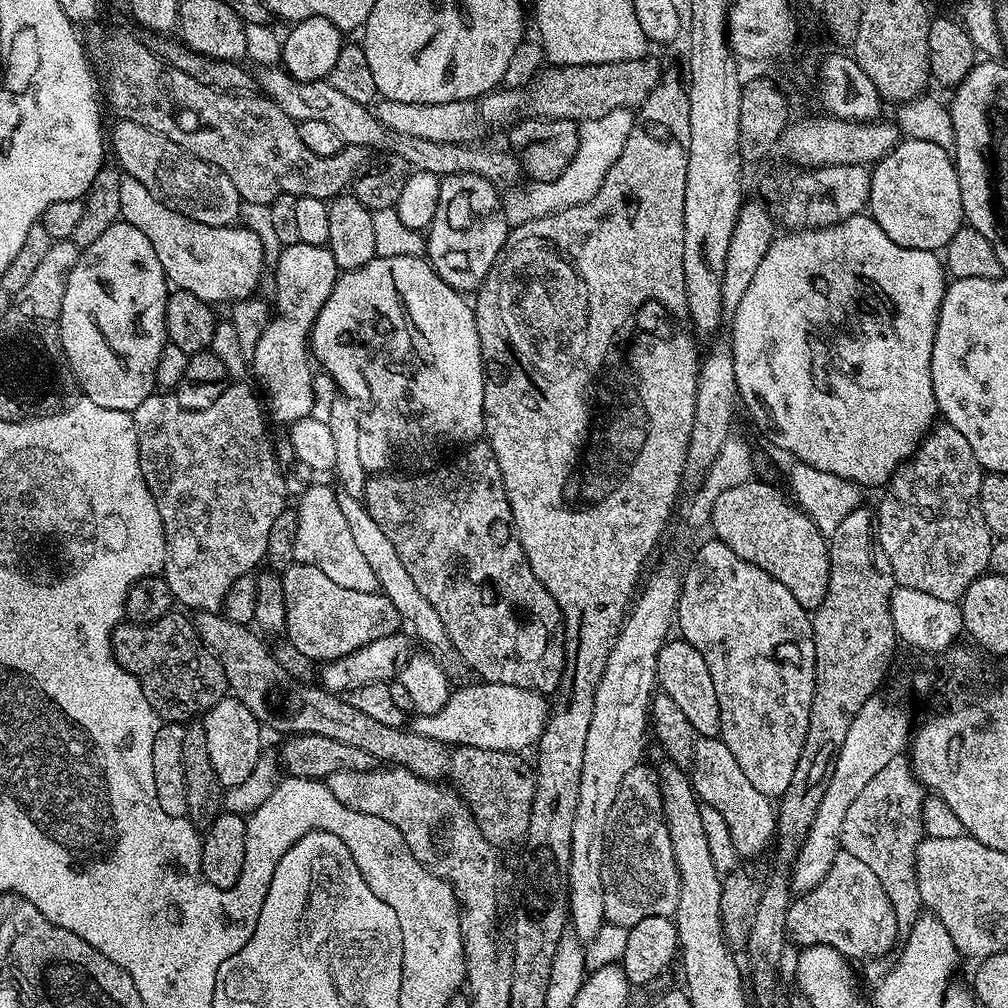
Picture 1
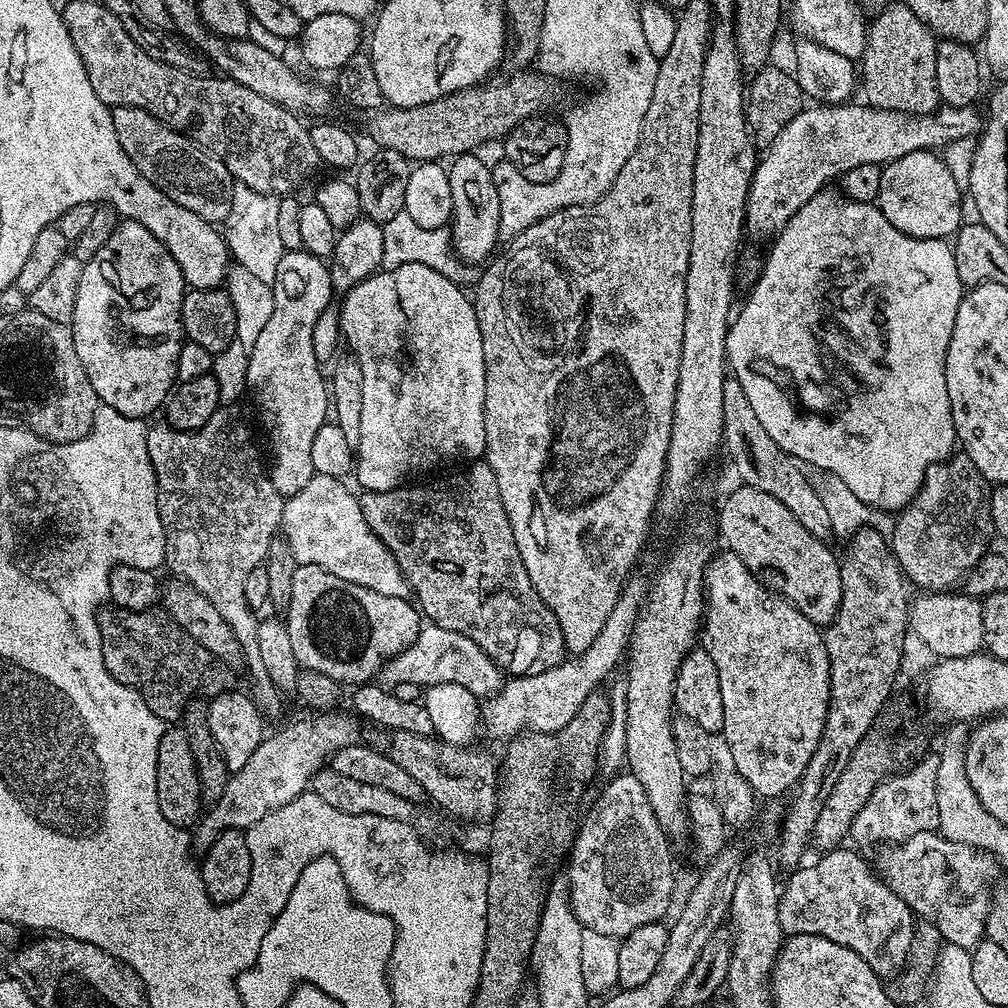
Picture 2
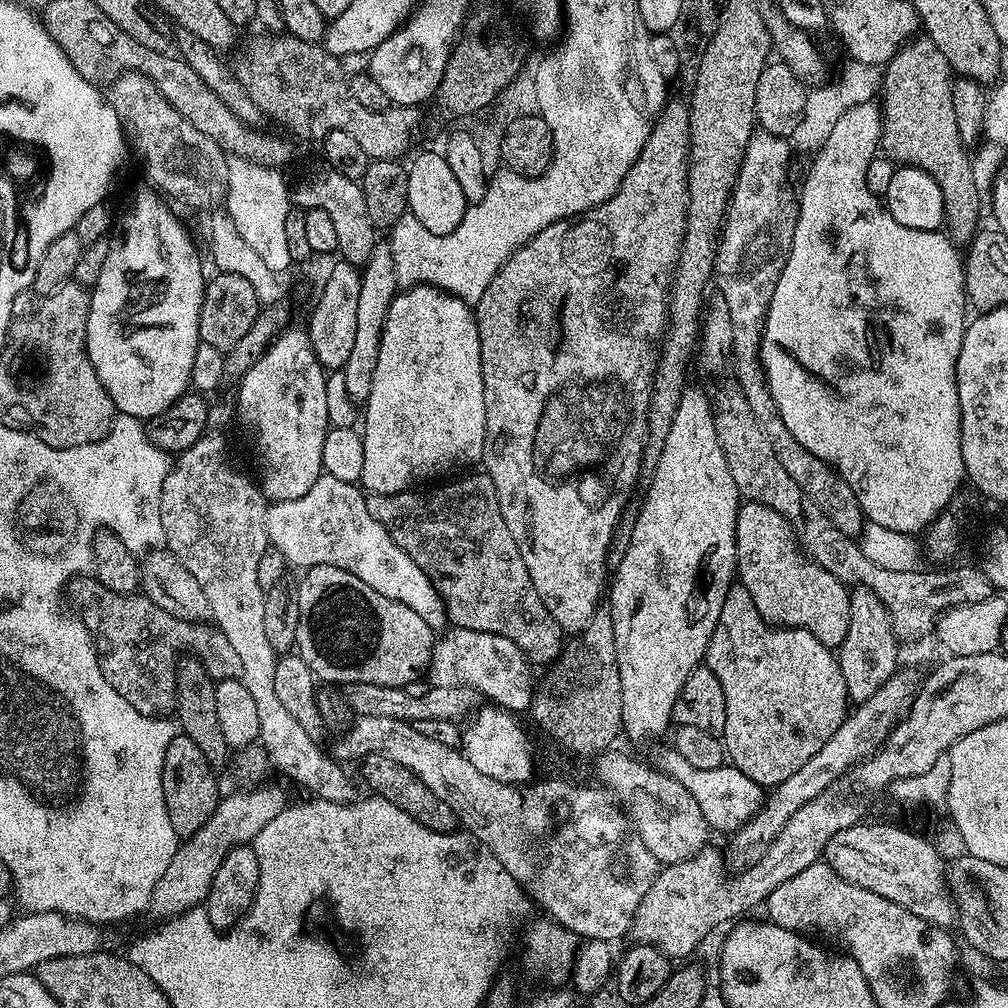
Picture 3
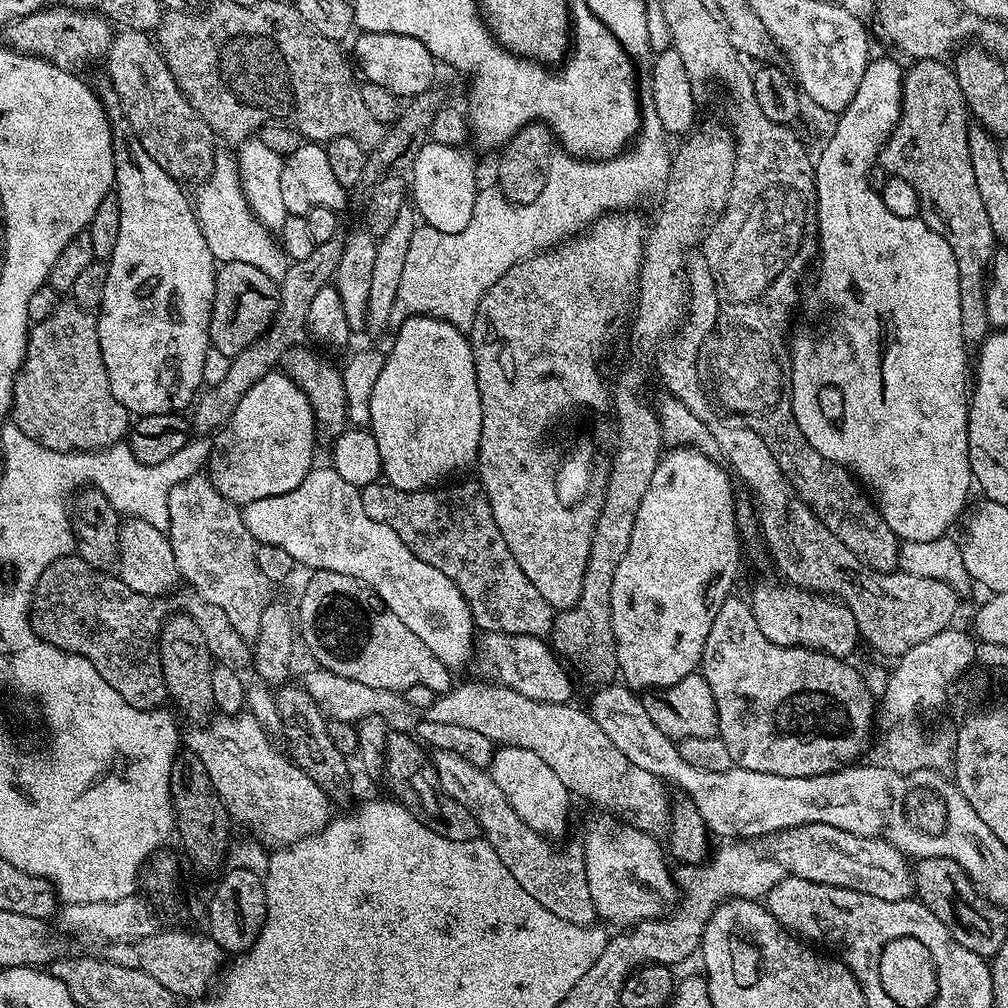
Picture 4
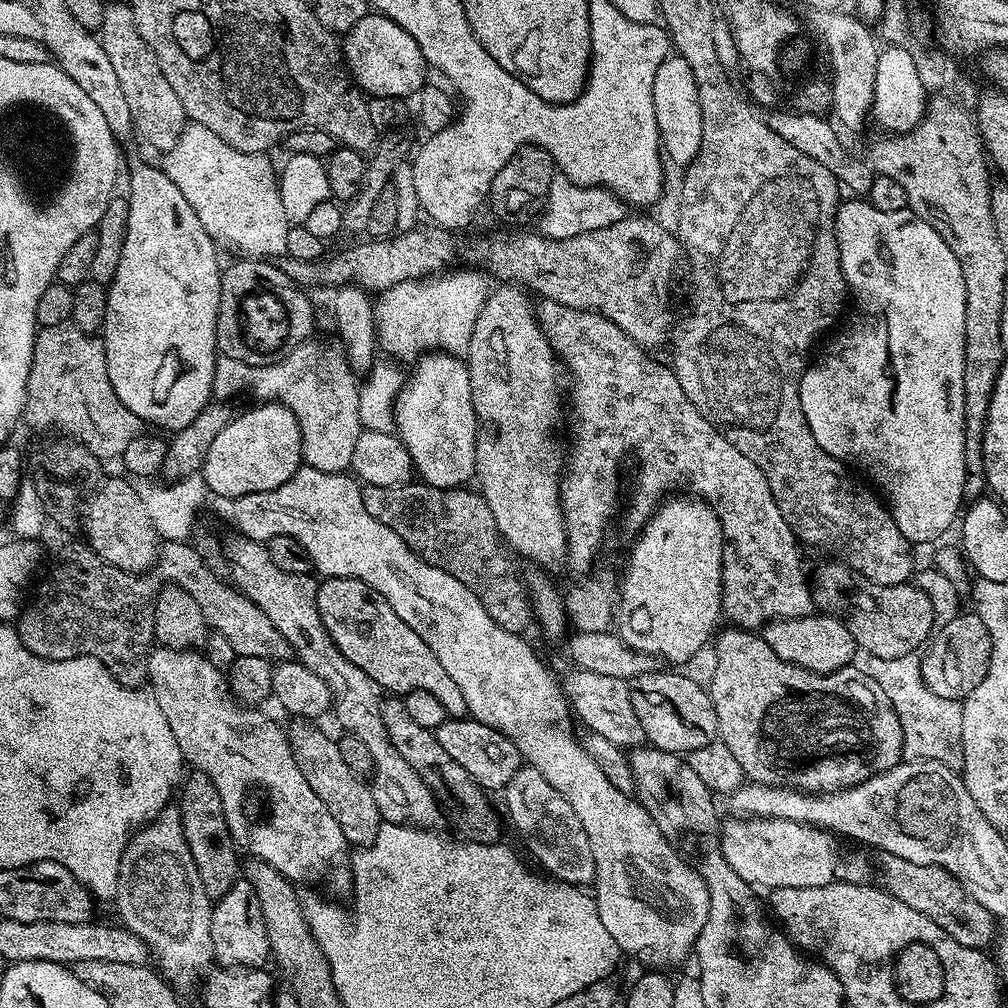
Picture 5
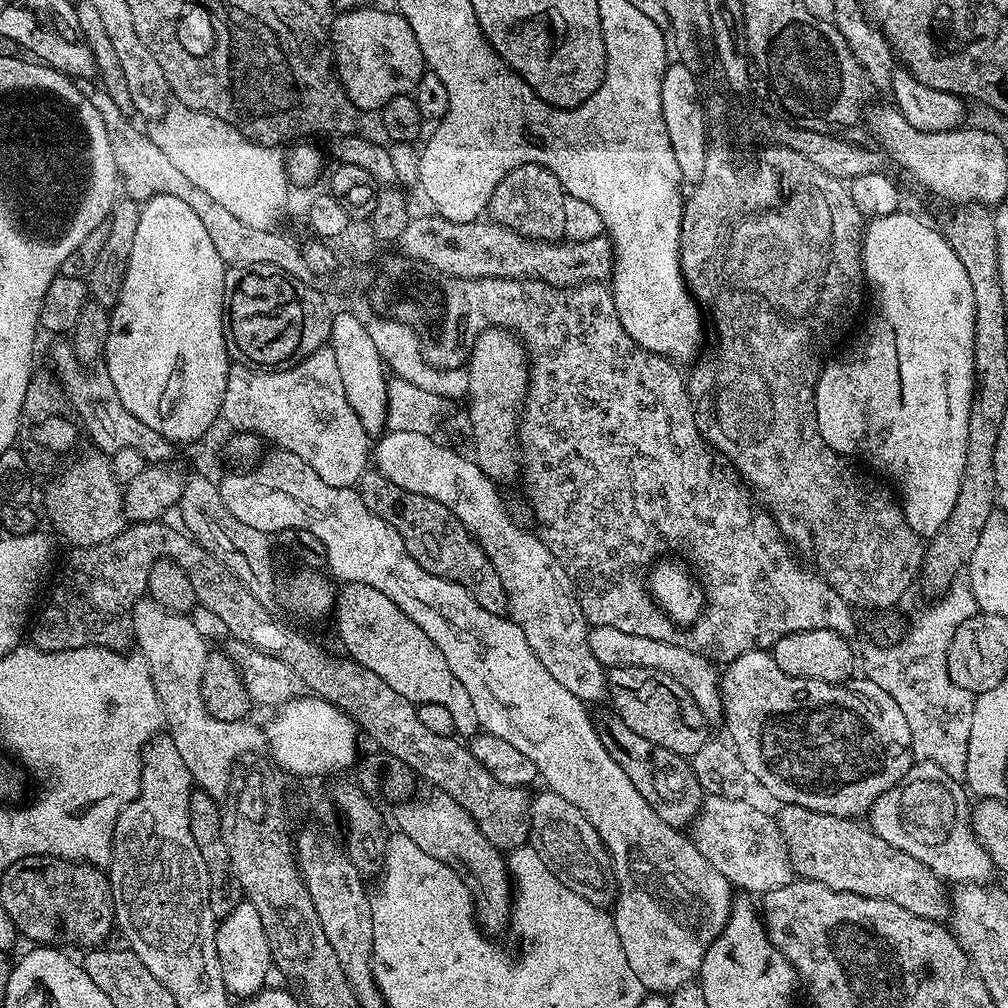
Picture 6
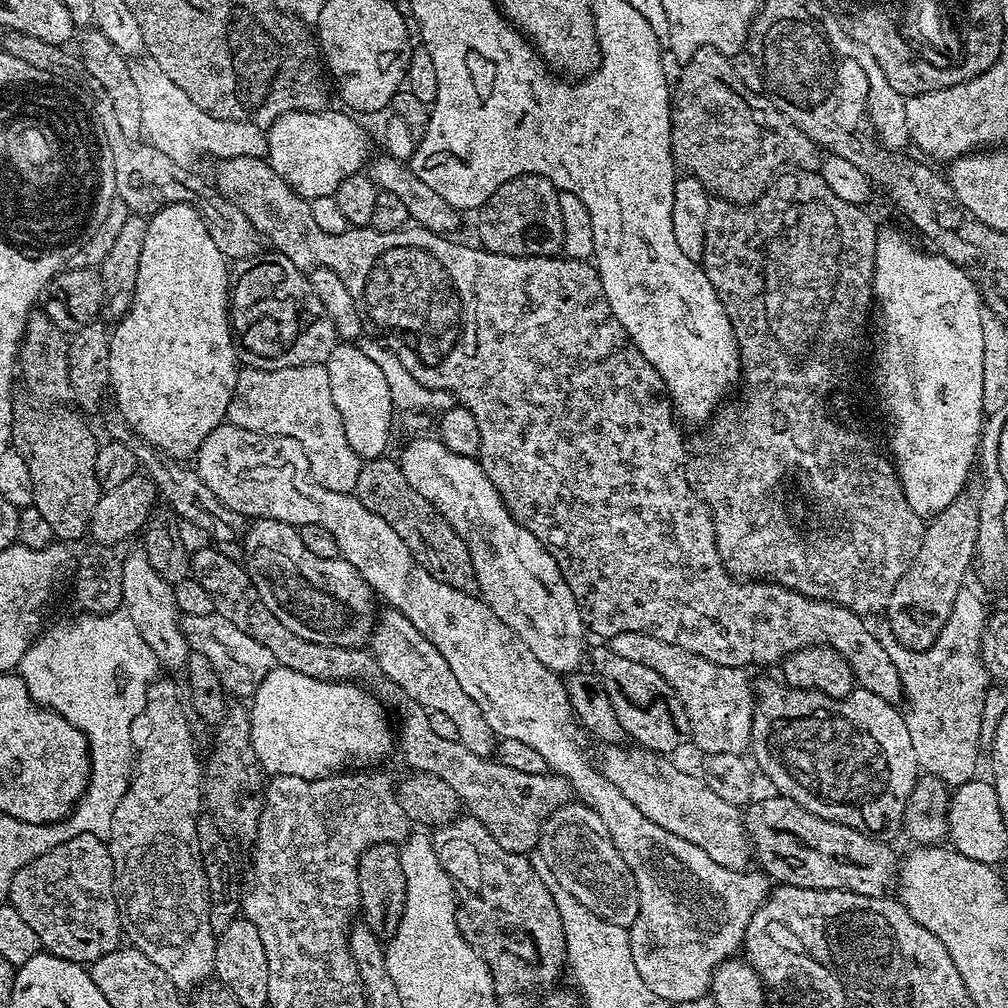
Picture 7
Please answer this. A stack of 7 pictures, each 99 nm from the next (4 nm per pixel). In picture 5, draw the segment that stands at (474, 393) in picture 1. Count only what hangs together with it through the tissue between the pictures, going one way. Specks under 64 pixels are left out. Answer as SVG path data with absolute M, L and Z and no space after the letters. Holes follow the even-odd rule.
M436 350L431 354L424 354L415 361L414 367L416 369L410 372L407 377L406 383L401 392L397 394L395 405L395 435L400 437L401 442L406 446L406 450L410 454L412 459L412 466L415 475L419 477L421 481L435 488L458 488L467 485L469 481L475 477L476 474L476 415L474 414L474 406L472 405L472 399L470 398L470 374L468 373L468 365L463 359L460 360L456 354L449 354L444 350Z

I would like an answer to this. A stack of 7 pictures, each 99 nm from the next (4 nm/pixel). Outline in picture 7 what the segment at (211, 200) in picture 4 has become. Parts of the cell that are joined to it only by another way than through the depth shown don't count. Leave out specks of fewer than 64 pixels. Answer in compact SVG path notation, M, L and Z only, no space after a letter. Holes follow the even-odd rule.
M145 62L145 64L132 64L134 82L138 82L138 102L142 102L142 126L143 135L147 143L152 144L158 150L167 152L175 160L192 162L196 155L216 156L220 160L229 160L239 156L268 155L268 137L265 129L250 122L238 122L237 120L223 120L214 118L203 112L183 90L178 90L166 74L157 64Z

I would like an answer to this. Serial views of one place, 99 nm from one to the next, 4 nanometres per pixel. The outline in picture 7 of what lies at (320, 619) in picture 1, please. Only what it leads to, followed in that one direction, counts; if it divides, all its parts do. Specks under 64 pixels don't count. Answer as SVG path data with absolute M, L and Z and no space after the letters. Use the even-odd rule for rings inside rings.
M395 610L384 611L379 613L370 637L370 651L384 671L384 679L395 682L407 699L417 700L429 713L442 711L451 717L458 729L458 740L462 746L466 746L466 750L491 757L497 751L498 737L482 706L478 706L478 702L474 702L474 698L462 690L458 678L454 678L454 670L450 670L446 658L438 654L438 646L427 640L418 626L410 622L410 618Z

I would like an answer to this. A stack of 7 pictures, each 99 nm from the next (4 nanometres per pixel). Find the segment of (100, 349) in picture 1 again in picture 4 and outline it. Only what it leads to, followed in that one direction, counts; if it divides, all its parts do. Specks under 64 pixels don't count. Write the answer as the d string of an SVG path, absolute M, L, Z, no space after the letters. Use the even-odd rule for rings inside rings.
M100 74L94 83L94 91L100 97L100 103L104 105L104 112L108 116L108 123L112 126L112 157L116 167L116 182L114 185L114 195L118 202L120 211L120 221L118 222L118 242L114 242L114 254L107 260L108 273L106 274L106 290L102 294L102 302L96 316L96 333L98 334L98 346L102 346L102 362L106 362L106 374L110 378L110 390L122 406L130 414L137 417L153 416L154 414L166 414L174 412L183 413L184 407L191 405L201 391L204 379L202 378L202 362L206 362L206 354L210 347L208 331L210 330L210 314L212 313L212 303L214 302L214 286L216 285L216 270L218 262L210 254L210 246L206 246L206 238L202 234L200 224L196 221L196 210L193 201L183 192L181 181L174 179L154 158L150 158L150 153L142 147L142 142L138 142L138 134L134 134L134 128L130 126L130 120L120 105L118 94L114 90L112 81L107 75Z

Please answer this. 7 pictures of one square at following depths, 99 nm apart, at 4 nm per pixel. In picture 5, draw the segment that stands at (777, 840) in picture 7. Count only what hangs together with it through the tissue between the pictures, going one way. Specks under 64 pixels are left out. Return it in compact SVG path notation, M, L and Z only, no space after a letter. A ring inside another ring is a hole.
M885 855L883 859L882 887L885 892L898 898L898 902L906 902L906 906L910 906L910 910L918 910L918 914L926 914L930 922L946 930L946 934L950 934L954 942L962 942L962 946L984 950L993 943L998 932L997 921L990 914L990 910L982 906L982 902L974 902L974 898L966 894L966 890L960 885L958 878L954 878L954 874L942 870L942 866L906 862L906 858L897 856Z

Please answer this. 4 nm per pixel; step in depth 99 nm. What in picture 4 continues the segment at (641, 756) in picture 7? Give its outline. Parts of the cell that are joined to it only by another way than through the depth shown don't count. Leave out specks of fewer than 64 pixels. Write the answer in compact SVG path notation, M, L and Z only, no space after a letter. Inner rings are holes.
M807 824L790 828L786 833L788 849L778 856L787 875L806 878L826 886L838 886L846 890L858 890L874 898L886 898L886 902L898 902L913 895L913 865L909 857L899 852L890 842L850 834L838 830L838 826Z

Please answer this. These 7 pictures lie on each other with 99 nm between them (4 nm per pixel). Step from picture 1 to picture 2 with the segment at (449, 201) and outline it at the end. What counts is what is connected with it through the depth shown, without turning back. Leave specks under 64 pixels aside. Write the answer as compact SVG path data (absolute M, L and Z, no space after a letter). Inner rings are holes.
M465 154L455 157L447 165L452 199L450 239L456 255L468 266L483 265L497 251L496 240L501 239L498 190L491 167L487 163L484 165L478 157L476 154Z

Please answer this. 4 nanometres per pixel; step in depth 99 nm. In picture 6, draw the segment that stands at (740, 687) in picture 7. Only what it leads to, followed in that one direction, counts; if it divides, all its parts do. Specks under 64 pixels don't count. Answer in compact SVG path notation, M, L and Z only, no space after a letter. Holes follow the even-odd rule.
M610 626L589 627L588 641L594 658L605 669L621 668L627 664L638 664L641 668L653 668L662 674L670 674L682 690L694 698L698 710L702 710L708 722L719 721L724 714L724 703L720 697L721 673L717 665L700 652L694 652L683 642L662 642L658 638L638 638L638 634L626 634L623 630L613 630Z

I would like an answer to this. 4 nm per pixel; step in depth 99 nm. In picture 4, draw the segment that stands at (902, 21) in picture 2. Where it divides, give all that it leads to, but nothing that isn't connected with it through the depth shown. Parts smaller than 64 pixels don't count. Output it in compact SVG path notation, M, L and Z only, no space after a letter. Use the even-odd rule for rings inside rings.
M916 60L913 65L912 69L909 67L905 71L902 81L900 117L890 134L890 138L884 143L884 147L880 149L878 163L885 168L888 176L906 178L906 182L910 182L910 186L914 186L914 190L918 194L918 202L920 203L919 219L925 220L942 238L946 238L946 246L950 246L950 251L954 253L954 262L958 266L958 298L962 302L962 338L965 345L972 346L973 344L973 346L979 346L983 344L984 339L990 334L990 325L986 318L986 288L990 279L992 258L998 251L998 241L994 230L990 230L990 218L986 218L986 206L982 206L982 198L978 195L978 181L974 179L974 165L970 162L970 142L968 141L970 111L966 98L962 94L962 86L958 86L958 78L955 71L949 65L947 68L947 63L944 60Z

